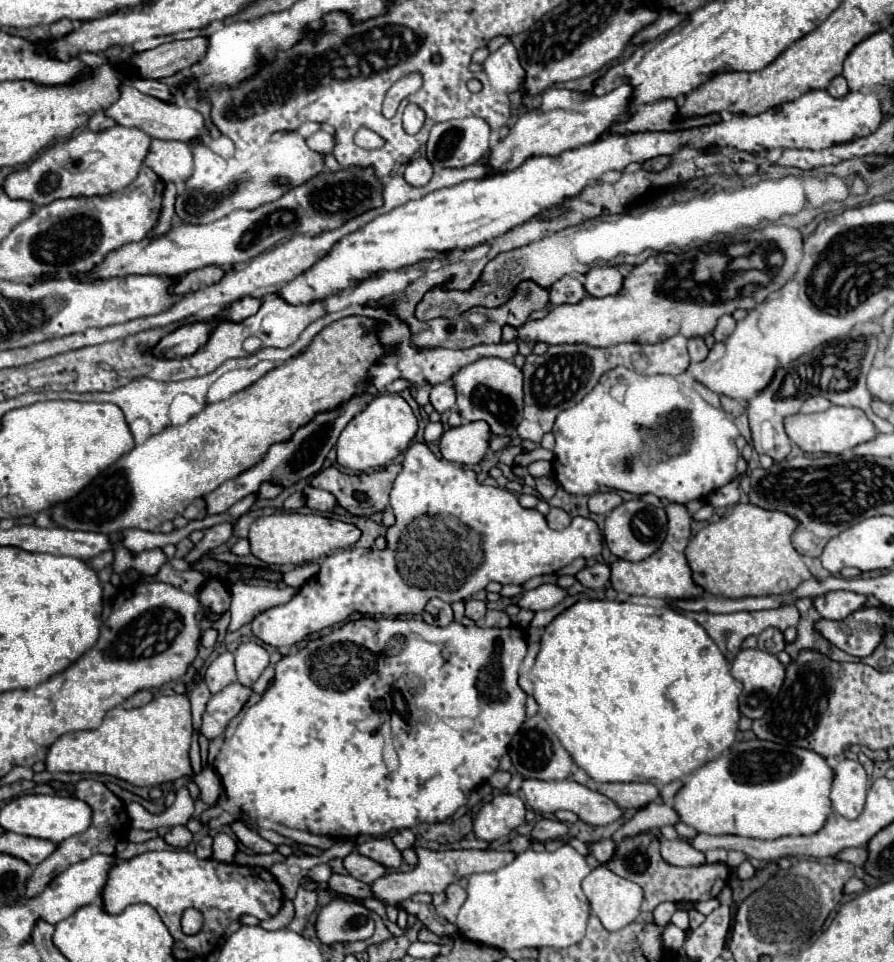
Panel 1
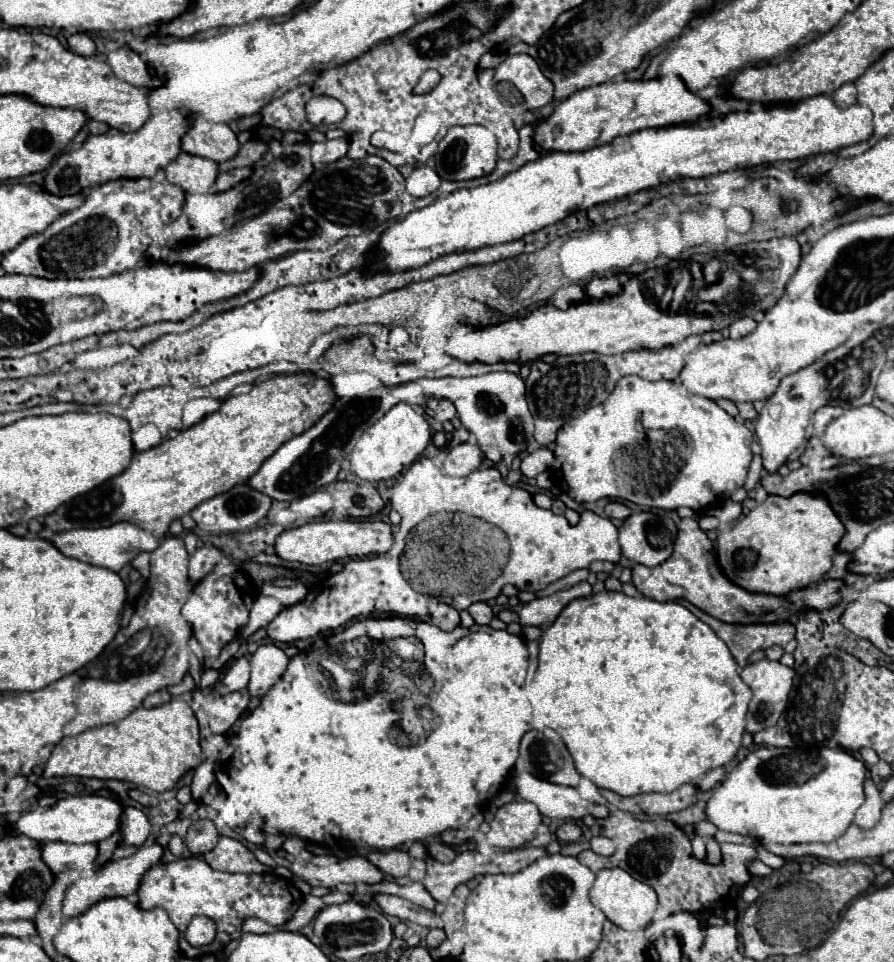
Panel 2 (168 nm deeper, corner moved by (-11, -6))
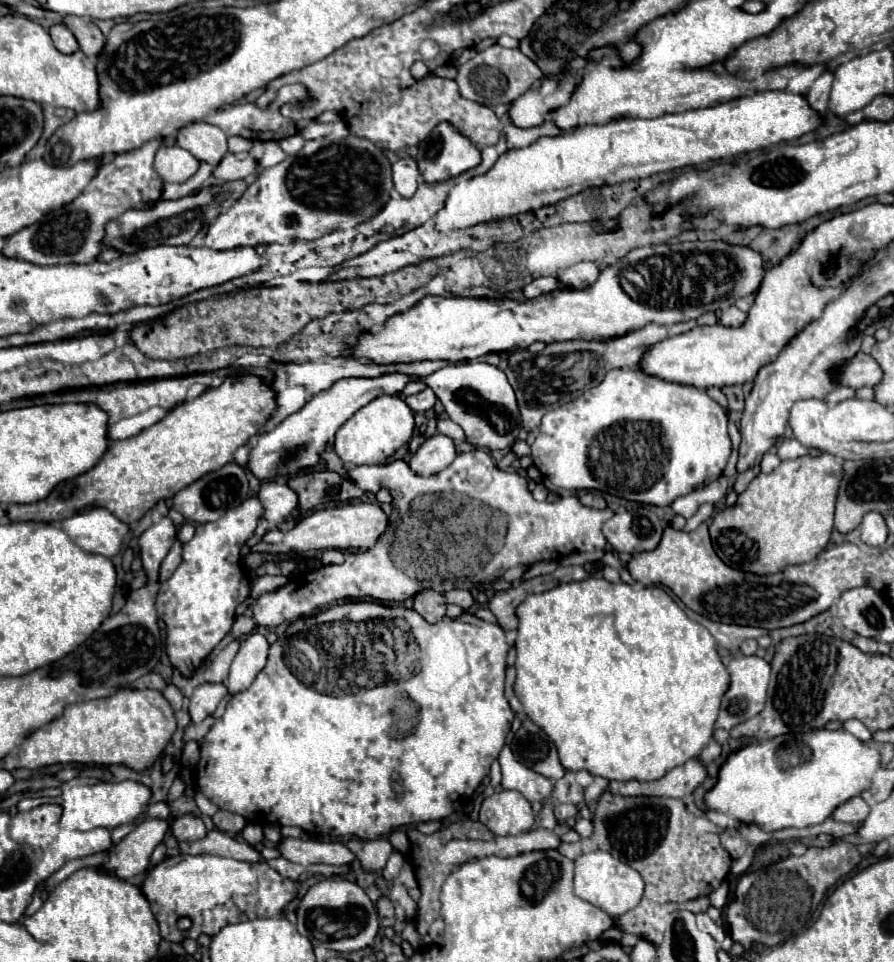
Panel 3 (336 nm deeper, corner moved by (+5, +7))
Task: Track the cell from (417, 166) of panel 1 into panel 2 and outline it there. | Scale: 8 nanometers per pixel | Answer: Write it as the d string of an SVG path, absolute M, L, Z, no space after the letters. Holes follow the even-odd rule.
M422 165L418 169L414 169L408 177L406 177L406 191L412 195L412 197L426 197L430 193L434 193L436 189L440 187L440 177L438 173L428 167L428 165Z

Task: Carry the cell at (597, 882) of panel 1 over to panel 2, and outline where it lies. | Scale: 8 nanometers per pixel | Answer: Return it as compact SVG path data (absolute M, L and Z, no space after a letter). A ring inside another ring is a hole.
M602 869L590 889L590 899L596 907L604 911L604 915L626 931L638 931L652 923L652 915L656 911L656 893L646 883L632 879L622 869Z

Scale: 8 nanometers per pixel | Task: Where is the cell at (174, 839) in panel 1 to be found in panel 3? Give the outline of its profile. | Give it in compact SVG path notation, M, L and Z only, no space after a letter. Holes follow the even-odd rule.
M178 816L172 820L172 834L176 840L186 840L186 842L192 842L192 840L200 840L206 836L206 828L202 824L200 818L196 816Z

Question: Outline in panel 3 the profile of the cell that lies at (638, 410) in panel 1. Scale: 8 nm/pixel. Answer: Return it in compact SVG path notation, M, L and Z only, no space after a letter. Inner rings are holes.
M612 368L606 378L594 386L592 390L586 390L582 396L578 396L576 400L550 410L548 414L544 414L538 436L534 440L534 444L530 446L530 458L534 460L534 464L538 466L538 470L544 474L546 482L554 488L562 488L562 490L598 490L600 494L612 494L624 500L632 500L632 502L640 502L640 504L652 504L652 506L670 506L676 498L686 496L690 490L708 486L710 482L718 480L724 472L724 466L730 458L732 446L730 446L730 436L728 436L728 418L726 412L722 410L722 406L718 402L714 402L704 390L698 390L694 386L684 386L684 384L672 384L672 382L664 382L658 380L654 376L648 376L640 370L630 370L630 368Z

